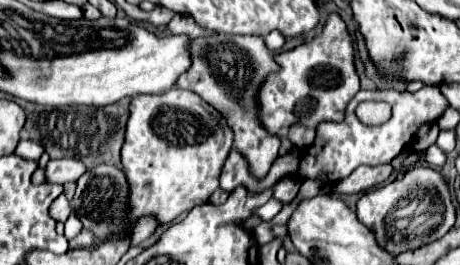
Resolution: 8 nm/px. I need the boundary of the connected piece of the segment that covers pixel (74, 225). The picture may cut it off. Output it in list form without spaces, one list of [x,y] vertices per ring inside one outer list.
[[[71,213],[69,215],[69,219],[65,221],[65,237],[67,237],[67,241],[71,241],[73,237],[77,237],[77,233],[81,233],[81,221],[77,219],[77,215],[75,213]]]

